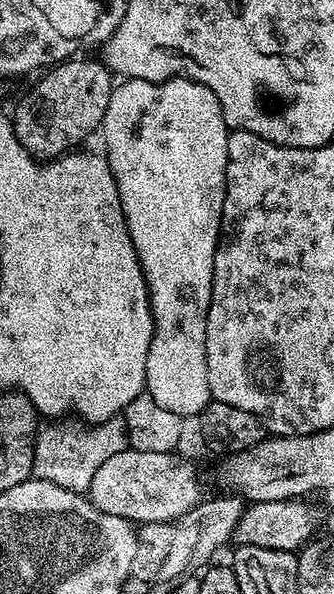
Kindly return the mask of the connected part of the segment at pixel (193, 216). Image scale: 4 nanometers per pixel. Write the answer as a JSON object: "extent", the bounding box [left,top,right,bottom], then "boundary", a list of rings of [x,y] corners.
{"extent":[100,76,230,418],"boundary":[[[176,76],[173,80],[165,80],[157,84],[147,80],[127,80],[115,83],[110,89],[108,110],[102,119],[100,136],[106,139],[104,155],[108,166],[112,170],[112,178],[116,178],[116,190],[120,198],[122,213],[128,226],[128,234],[132,238],[132,246],[138,255],[142,273],[146,279],[146,289],[150,292],[150,316],[154,319],[154,333],[148,346],[146,358],[146,387],[158,406],[170,410],[173,414],[183,418],[201,417],[202,411],[210,405],[212,399],[208,386],[208,362],[206,361],[206,331],[208,330],[208,306],[212,302],[212,274],[214,273],[214,259],[218,235],[222,225],[222,211],[226,197],[226,167],[228,166],[228,138],[230,132],[224,122],[224,114],[216,94],[208,86],[195,80],[185,80],[183,76]]]}

